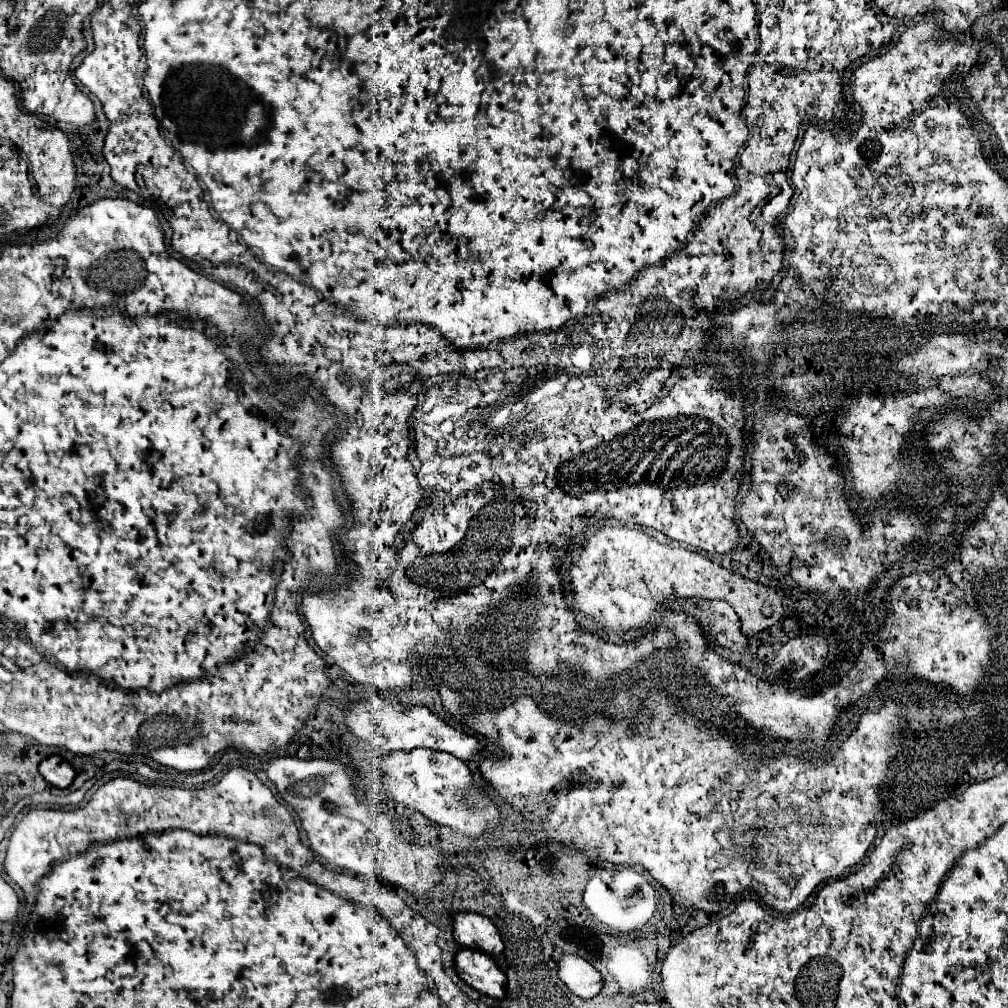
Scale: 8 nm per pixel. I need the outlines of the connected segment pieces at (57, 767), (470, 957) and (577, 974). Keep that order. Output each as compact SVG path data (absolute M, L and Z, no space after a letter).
M51 755L51 757L43 759L41 765L39 765L39 773L47 779L47 783L61 787L61 789L69 787L73 777L75 777L73 767L59 755Z
M461 947L455 953L455 971L467 985L471 985L483 995L491 995L497 999L505 995L507 979L503 977L497 961L487 953Z
M563 955L557 963L557 975L581 999L595 997L603 987L599 971L579 955Z

